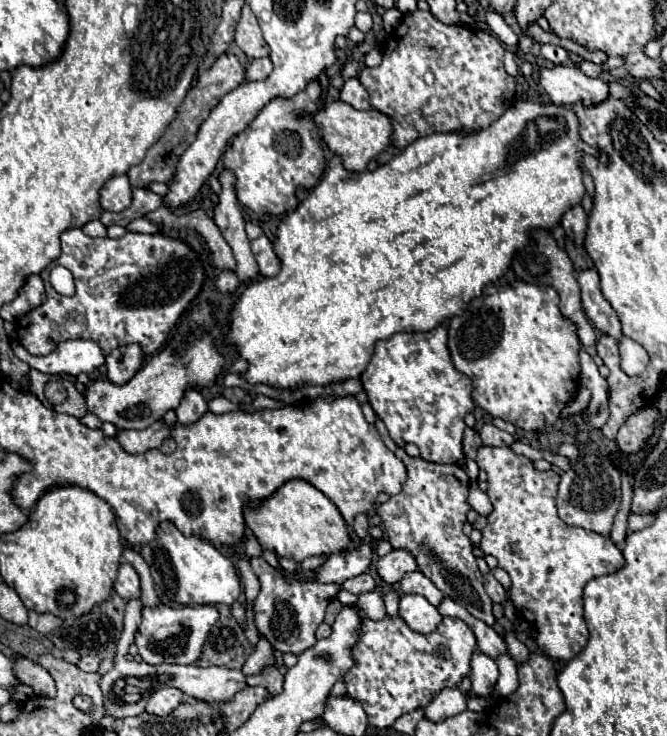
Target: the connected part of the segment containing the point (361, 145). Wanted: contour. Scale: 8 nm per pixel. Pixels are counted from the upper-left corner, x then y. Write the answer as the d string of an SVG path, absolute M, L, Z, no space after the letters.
M327 101L321 109L315 111L315 123L319 125L319 135L327 143L327 147L343 159L345 169L349 171L365 171L371 159L377 159L387 145L391 143L391 117L377 109L357 111L343 101Z

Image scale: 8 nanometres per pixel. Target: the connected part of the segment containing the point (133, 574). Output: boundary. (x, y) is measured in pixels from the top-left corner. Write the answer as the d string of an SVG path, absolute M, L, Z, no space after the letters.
M123 563L123 565L119 567L113 589L115 589L115 593L117 593L117 595L121 595L125 601L137 599L137 597L141 595L139 575L137 575L137 571L135 571L129 563Z

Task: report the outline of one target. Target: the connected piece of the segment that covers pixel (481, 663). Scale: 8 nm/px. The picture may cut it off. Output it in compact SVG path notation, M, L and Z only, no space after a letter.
M475 651L471 659L471 681L473 681L473 693L477 697L489 697L497 685L497 663L495 659Z

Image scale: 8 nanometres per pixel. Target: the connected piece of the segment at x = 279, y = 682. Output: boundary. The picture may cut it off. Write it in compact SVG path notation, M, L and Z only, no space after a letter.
M267 667L261 673L247 677L245 681L249 685L265 685L265 689L269 689L271 695L275 695L275 691L283 689L283 675L275 667Z

